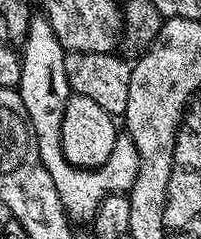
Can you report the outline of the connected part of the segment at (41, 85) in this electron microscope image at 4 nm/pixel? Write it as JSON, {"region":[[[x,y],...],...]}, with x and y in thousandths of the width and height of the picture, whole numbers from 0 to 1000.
{"region":[[[164,67],[144,84],[139,142],[109,172],[109,335],[95,385],[109,435],[149,485],[149,519],[169,536],[169,569],[189,586],[189,653],[209,653],[209,686],[229,720],[249,720],[249,753],[269,753],[269,787],[289,787],[289,820],[308,837],[308,870],[333,887],[363,933],[453,933],[478,900],[478,874],[552,812],[637,812],[667,753],[687,736],[697,657],[677,607],[632,552],[577,565],[567,636],[547,636],[547,669],[517,695],[493,695],[453,720],[383,720],[338,690],[299,615],[294,573],[269,569],[269,477],[259,444],[313,448],[328,406],[318,335],[318,234],[328,213],[289,184],[289,151],[269,151],[269,117],[249,117],[234,75]]]}

